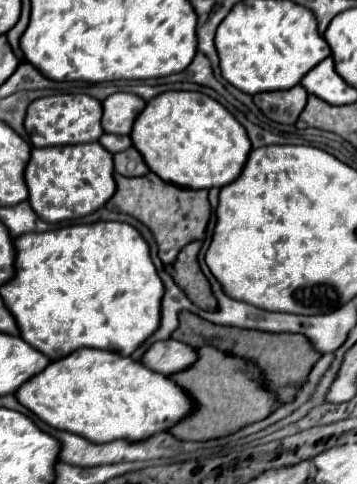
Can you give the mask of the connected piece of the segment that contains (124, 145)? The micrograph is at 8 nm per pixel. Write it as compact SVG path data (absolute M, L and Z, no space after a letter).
M104 133L104 135L100 137L100 145L104 145L110 153L120 153L120 151L132 147L132 139L130 139L130 137L120 137L120 135Z

